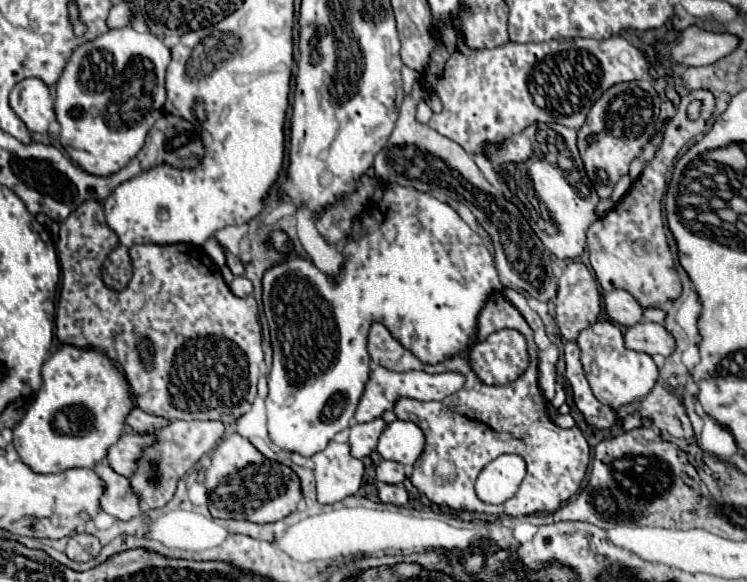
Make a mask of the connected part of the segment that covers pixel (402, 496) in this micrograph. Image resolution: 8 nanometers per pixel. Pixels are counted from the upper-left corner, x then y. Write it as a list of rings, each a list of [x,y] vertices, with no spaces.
[[[378,483],[378,497],[382,503],[392,503],[392,505],[406,505],[408,501],[408,493],[404,489],[404,485],[386,485],[386,483]]]

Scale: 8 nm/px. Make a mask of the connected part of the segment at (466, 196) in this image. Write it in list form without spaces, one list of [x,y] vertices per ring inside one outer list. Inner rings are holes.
[[[417,80],[400,107],[400,117],[386,147],[374,159],[376,177],[382,183],[408,185],[422,193],[442,189],[454,201],[464,203],[494,241],[494,265],[498,269],[502,285],[508,289],[526,291],[538,301],[550,301],[556,293],[556,281],[550,271],[550,255],[546,253],[542,241],[530,229],[520,211],[484,179],[472,157],[458,143],[436,133],[436,129],[432,129],[430,125],[416,121],[416,106],[428,96],[428,90]],[[502,235],[506,235],[506,239],[502,239]]]

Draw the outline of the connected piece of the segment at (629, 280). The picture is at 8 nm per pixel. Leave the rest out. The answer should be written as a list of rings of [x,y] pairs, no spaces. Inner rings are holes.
[[[694,91],[682,97],[676,117],[666,125],[662,145],[656,151],[656,157],[648,161],[642,175],[632,183],[630,191],[610,209],[604,217],[596,219],[588,229],[588,253],[590,263],[596,273],[598,283],[604,291],[624,289],[628,291],[642,309],[662,307],[666,301],[676,299],[682,293],[678,273],[674,269],[674,259],[666,243],[664,223],[662,223],[662,197],[666,193],[666,171],[674,163],[676,155],[692,137],[702,133],[706,119],[714,111],[714,97],[710,91]],[[700,101],[700,117],[688,121],[688,105]]]

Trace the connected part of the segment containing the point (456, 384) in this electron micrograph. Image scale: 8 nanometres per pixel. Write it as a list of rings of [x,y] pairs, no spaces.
[[[374,365],[372,371],[370,371],[370,377],[366,381],[362,399],[360,399],[358,407],[356,407],[354,419],[358,423],[372,421],[372,419],[380,417],[384,411],[392,409],[394,401],[398,397],[412,397],[412,399],[418,399],[418,401],[440,401],[440,399],[456,393],[458,389],[462,389],[462,385],[464,385],[464,375],[456,373],[456,371],[444,371],[444,373],[436,373],[436,375],[430,375],[426,371],[394,373],[394,371],[388,371],[388,369],[380,367],[380,365]]]

